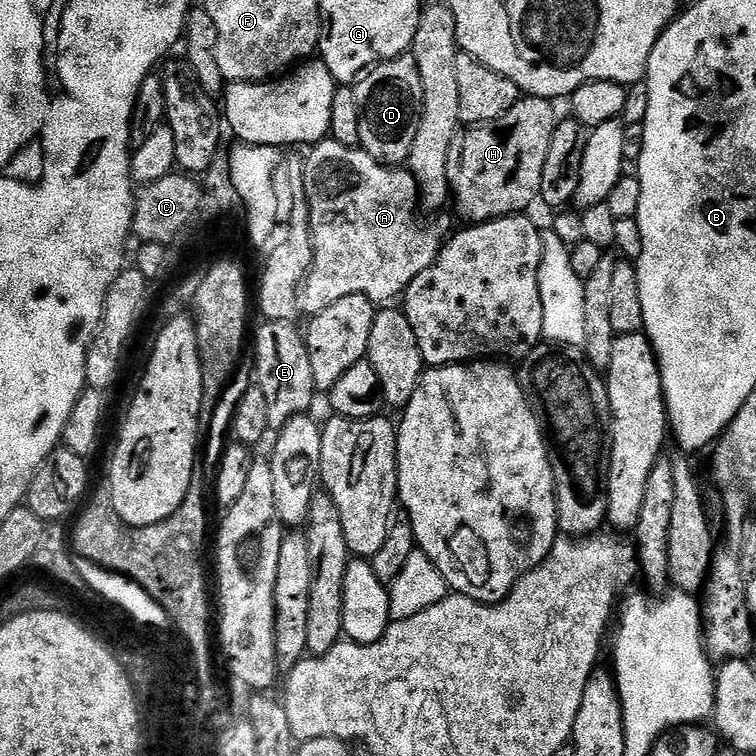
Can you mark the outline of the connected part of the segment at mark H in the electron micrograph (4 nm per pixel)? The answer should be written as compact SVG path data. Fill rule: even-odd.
M525 95L505 116L499 116L491 124L468 126L457 132L454 142L450 146L450 162L446 162L446 174L448 175L448 191L454 204L456 200L456 212L462 219L468 220L464 222L471 222L473 225L487 224L490 220L501 220L503 216L527 213L528 207L534 202L537 203L542 186L542 170L546 166L546 154L550 154L550 138L554 138L554 130L558 123L558 115L556 116L552 107L554 104L551 100L543 100L541 96Z

